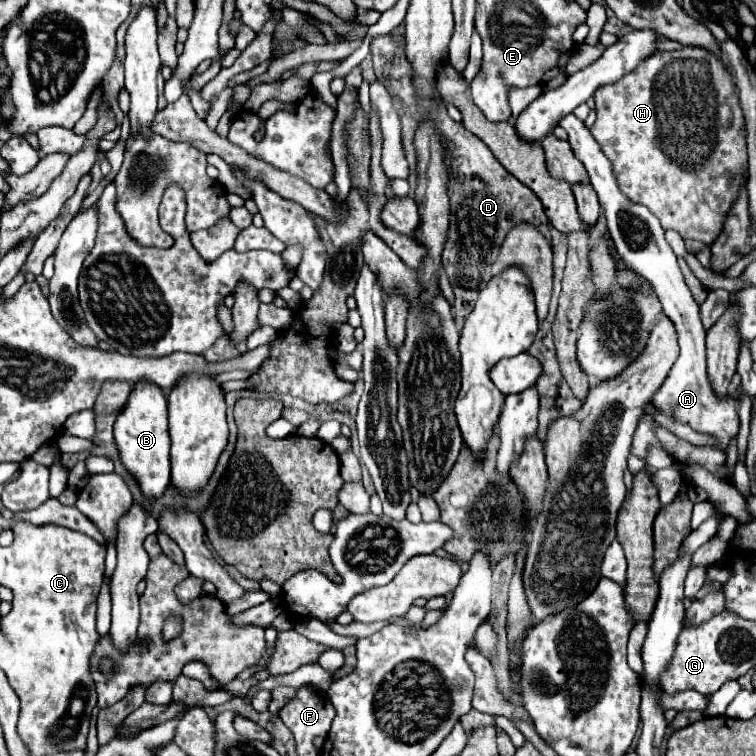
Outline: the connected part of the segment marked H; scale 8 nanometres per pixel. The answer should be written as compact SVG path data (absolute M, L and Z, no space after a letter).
M683 47L679 51L657 51L651 57L647 57L645 61L641 61L641 65L637 65L637 69L633 69L631 73L621 77L621 81L615 81L613 85L603 85L601 89L597 89L597 93L593 97L597 103L597 109L595 109L597 121L591 127L591 135L595 137L595 141L599 143L603 153L609 157L609 161L613 163L613 171L615 171L621 191L633 203L645 205L661 221L663 229L675 229L683 239L695 239L705 245L711 245L721 235L725 217L729 215L733 203L737 201L737 193L747 175L747 141L745 141L745 123L743 123L745 117L743 117L741 105L739 105L735 79L731 75L731 71L725 67L725 63L719 57L713 57L709 53L709 49L701 49L701 47Z

